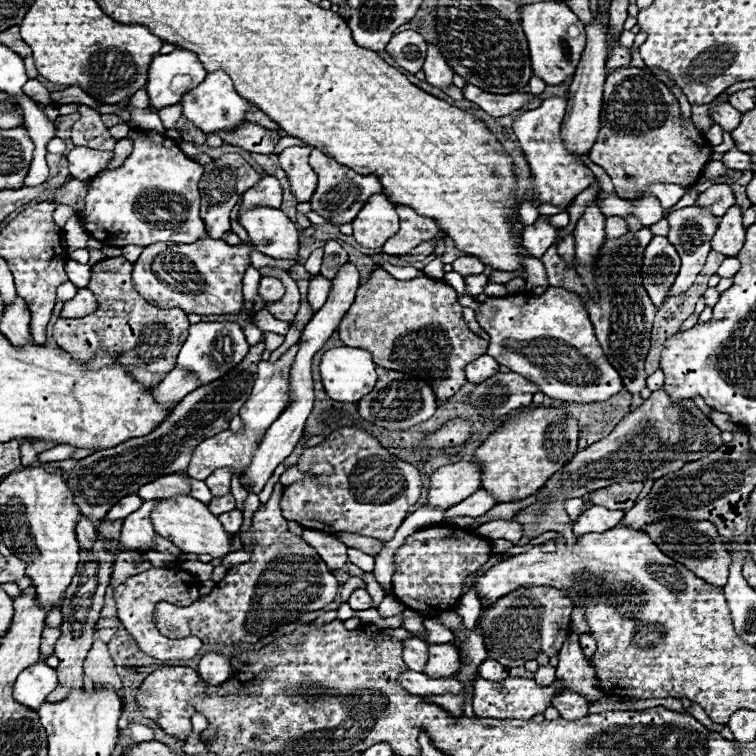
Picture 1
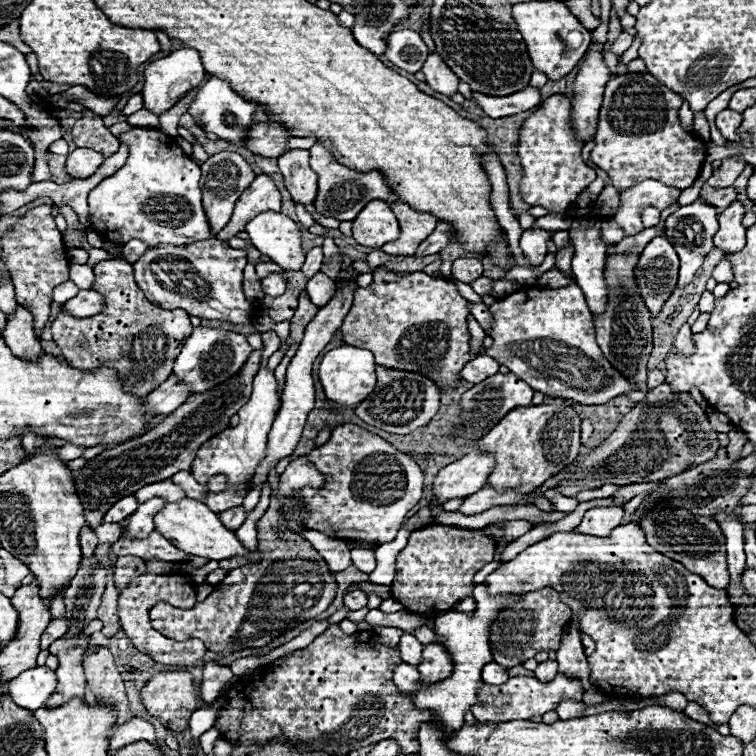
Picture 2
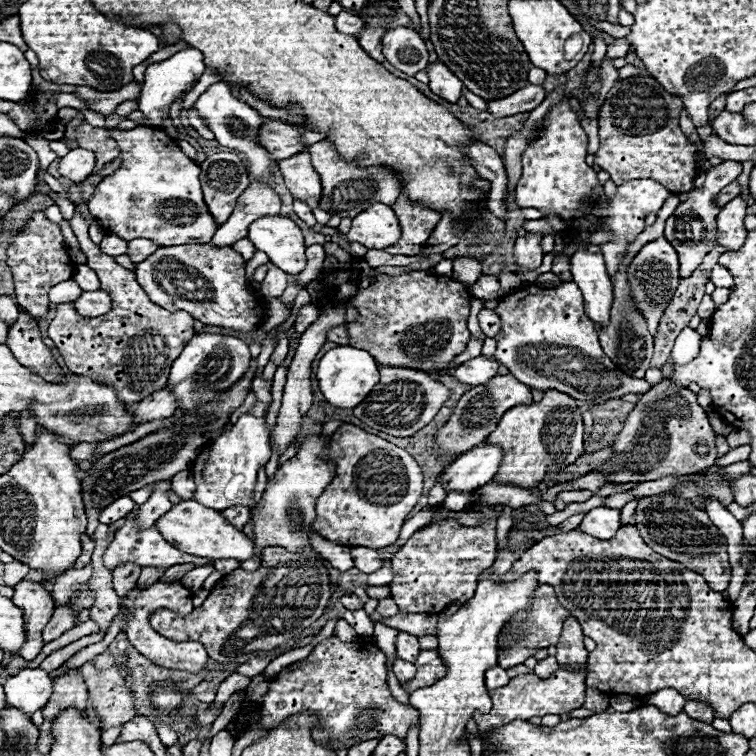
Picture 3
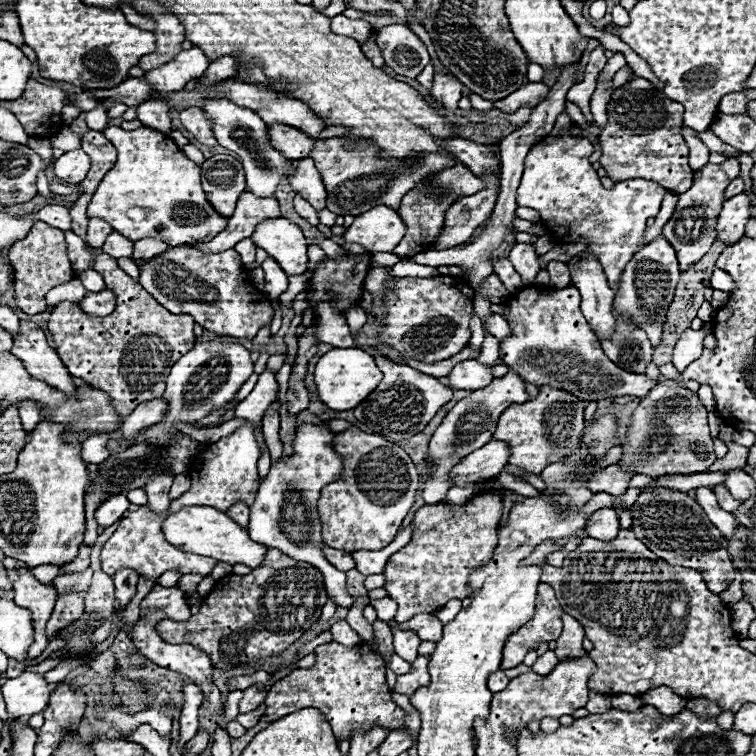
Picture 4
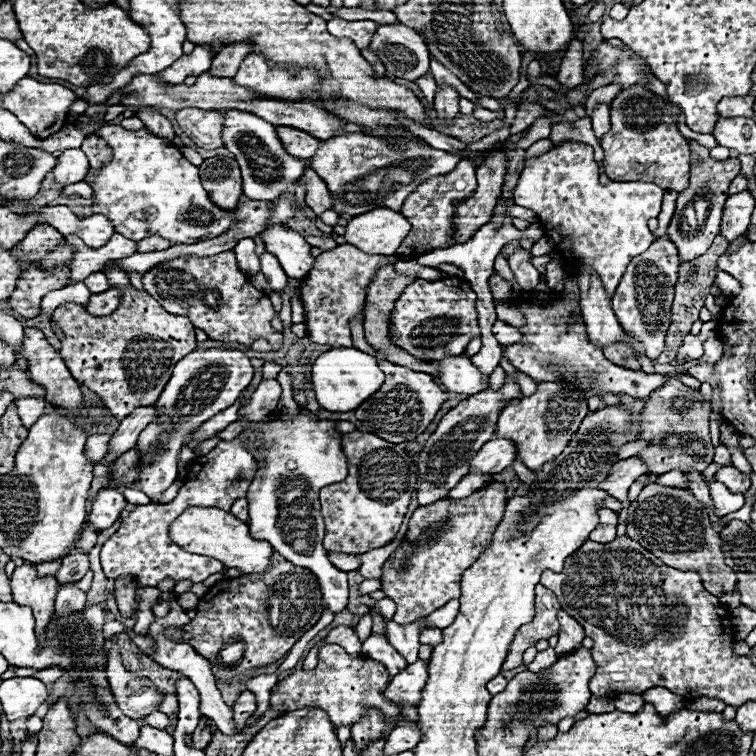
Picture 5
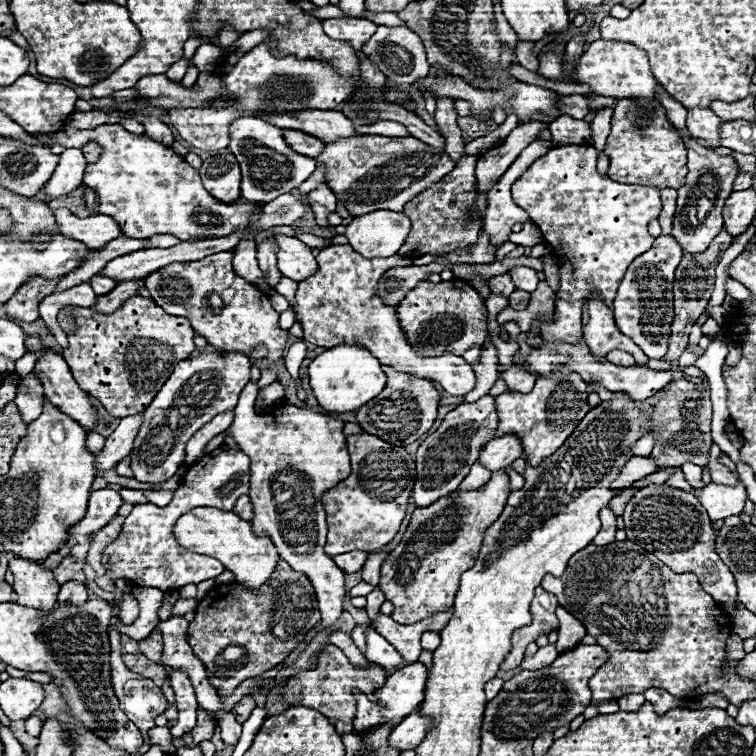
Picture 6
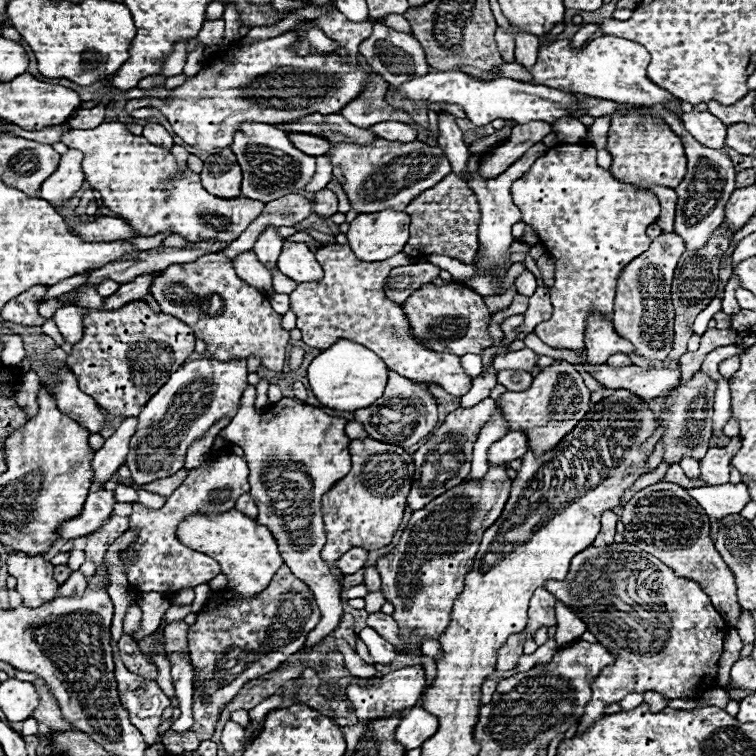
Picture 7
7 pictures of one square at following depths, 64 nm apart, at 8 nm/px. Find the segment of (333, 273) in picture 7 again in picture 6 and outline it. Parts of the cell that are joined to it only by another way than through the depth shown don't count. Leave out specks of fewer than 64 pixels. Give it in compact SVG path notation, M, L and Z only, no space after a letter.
M332 244L322 248L316 256L318 274L298 284L296 290L296 314L298 324L304 330L302 340L320 348L332 348L336 344L362 344L366 346L382 364L396 368L398 372L420 376L438 382L448 394L464 396L476 386L476 376L462 356L442 354L442 356L420 356L408 344L406 334L400 328L396 306L388 306L376 294L376 286L386 270L392 266L410 266L412 260L400 254L390 258L366 260L352 250L350 244Z

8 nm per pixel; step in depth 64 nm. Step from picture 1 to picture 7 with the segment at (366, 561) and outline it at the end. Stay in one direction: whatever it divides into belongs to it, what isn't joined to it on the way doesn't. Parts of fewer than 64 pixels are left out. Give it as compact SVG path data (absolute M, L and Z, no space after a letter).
M374 566L366 568L366 572L364 572L364 584L366 584L368 592L378 592L380 590L380 576L378 576Z

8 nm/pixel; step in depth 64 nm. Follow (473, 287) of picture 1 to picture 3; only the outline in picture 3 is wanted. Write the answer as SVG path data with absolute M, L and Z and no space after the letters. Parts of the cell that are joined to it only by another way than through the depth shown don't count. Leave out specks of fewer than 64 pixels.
M490 274L480 276L480 278L470 286L470 292L472 292L472 296L482 298L482 300L500 300L500 298L506 296L506 292L500 288L498 278L496 278L496 276L490 276Z

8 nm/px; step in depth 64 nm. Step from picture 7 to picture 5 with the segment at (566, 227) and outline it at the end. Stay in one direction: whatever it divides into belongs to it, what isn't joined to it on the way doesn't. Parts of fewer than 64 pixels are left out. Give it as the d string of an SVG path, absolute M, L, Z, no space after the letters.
M564 142L526 162L514 188L514 204L532 210L556 248L572 252L572 260L580 266L576 270L568 268L564 296L580 296L578 270L582 268L594 270L608 296L612 296L632 258L656 240L648 230L648 220L660 214L662 194L664 190L650 182L600 184L594 148L582 142Z

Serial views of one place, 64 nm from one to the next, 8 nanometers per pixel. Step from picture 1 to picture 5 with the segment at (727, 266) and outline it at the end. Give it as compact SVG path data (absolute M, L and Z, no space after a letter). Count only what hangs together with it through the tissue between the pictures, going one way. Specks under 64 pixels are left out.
M718 270L718 276L716 276L716 286L720 286L722 294L724 296L736 296L740 292L740 284L734 282L734 278L722 270Z

